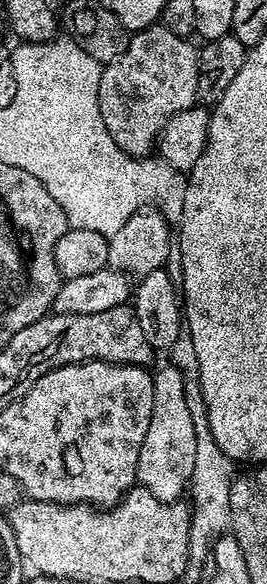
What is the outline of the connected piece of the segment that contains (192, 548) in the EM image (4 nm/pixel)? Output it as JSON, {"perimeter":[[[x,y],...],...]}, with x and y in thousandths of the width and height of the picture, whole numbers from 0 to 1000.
{"perimeter":[[[682,551],[667,577],[629,601],[633,622],[682,637],[693,687],[712,712],[723,714],[738,779],[727,781],[727,808],[715,810],[704,846],[719,875],[712,897],[712,932],[704,933],[708,961],[764,964],[790,947],[798,930],[865,902],[869,872],[861,870],[861,836],[884,817],[884,795],[869,784],[831,774],[801,743],[787,738],[783,714],[772,711],[768,682],[757,678],[749,639],[742,637],[742,610],[730,608],[727,582],[715,580],[712,562]]]}

